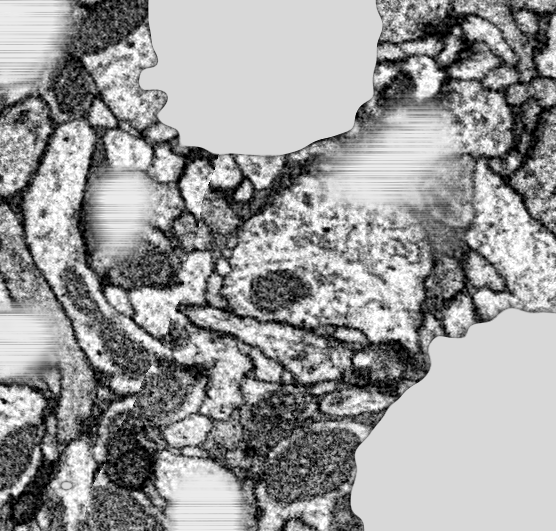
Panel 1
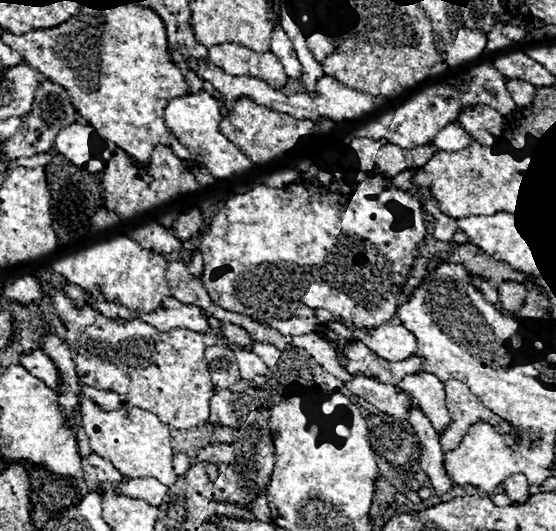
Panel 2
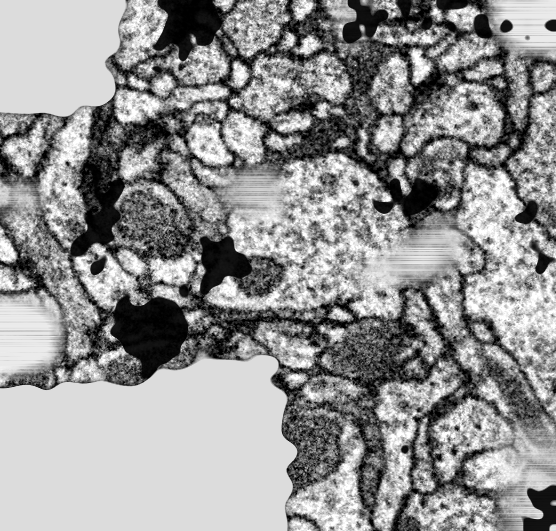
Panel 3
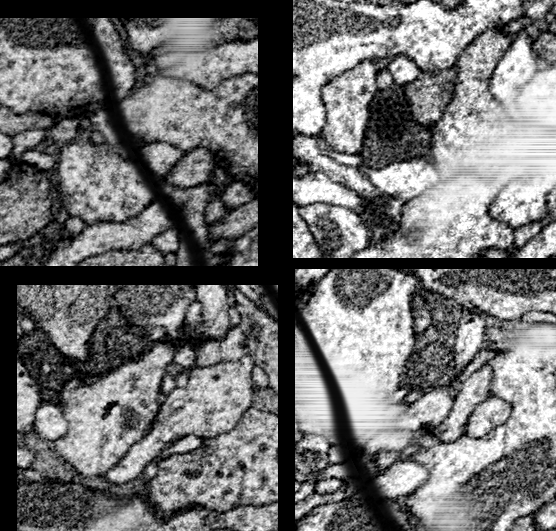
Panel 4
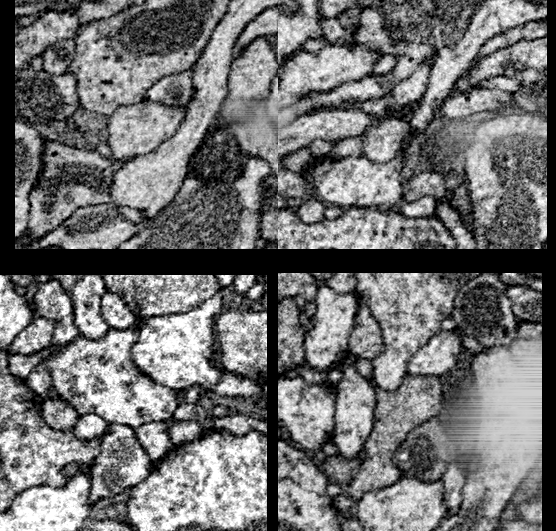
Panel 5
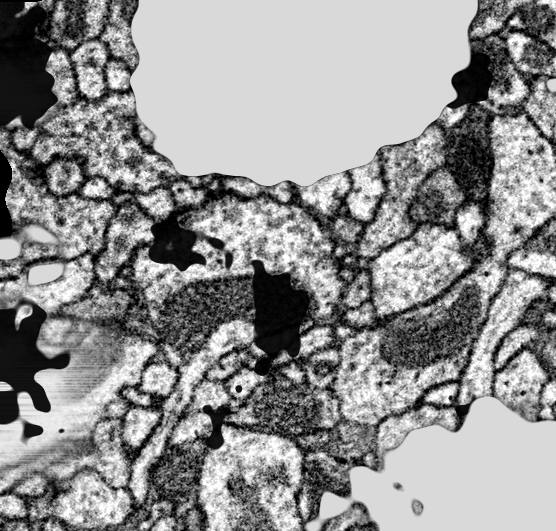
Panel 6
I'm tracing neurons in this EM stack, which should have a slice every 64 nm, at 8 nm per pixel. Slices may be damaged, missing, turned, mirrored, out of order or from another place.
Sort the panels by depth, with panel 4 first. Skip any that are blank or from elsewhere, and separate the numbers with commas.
4, 2, 6, 5, 1, 3

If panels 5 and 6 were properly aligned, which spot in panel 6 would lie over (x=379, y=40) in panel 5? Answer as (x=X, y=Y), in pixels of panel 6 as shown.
(x=114, y=365)

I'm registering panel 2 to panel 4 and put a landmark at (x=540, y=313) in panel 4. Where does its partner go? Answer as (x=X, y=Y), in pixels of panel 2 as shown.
(x=512, y=503)

